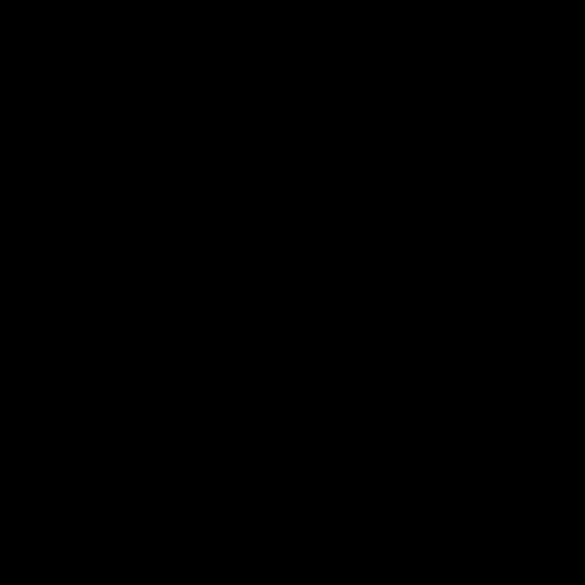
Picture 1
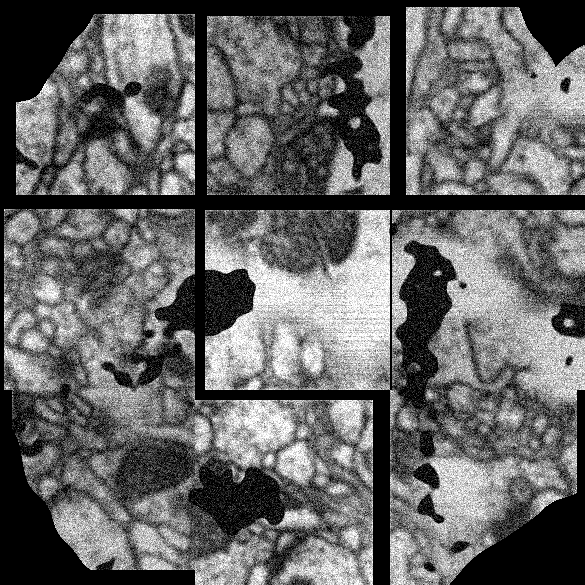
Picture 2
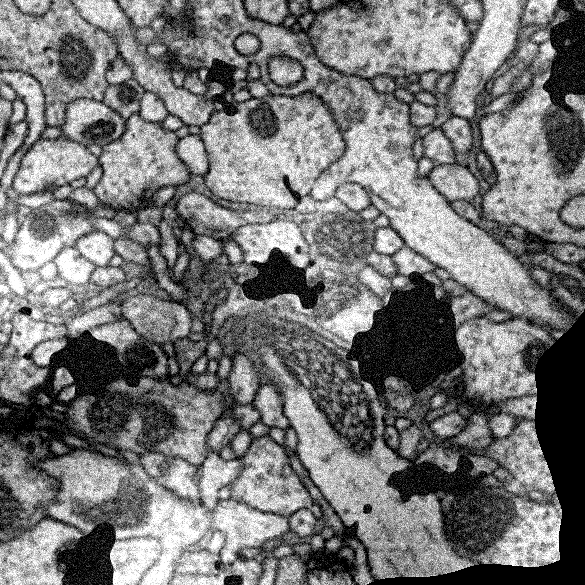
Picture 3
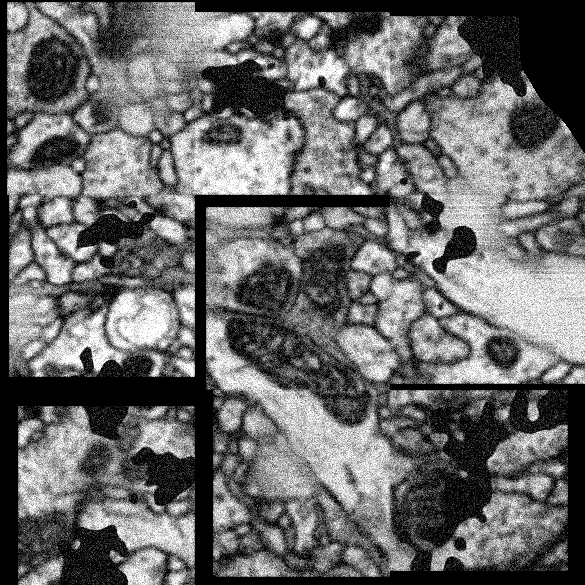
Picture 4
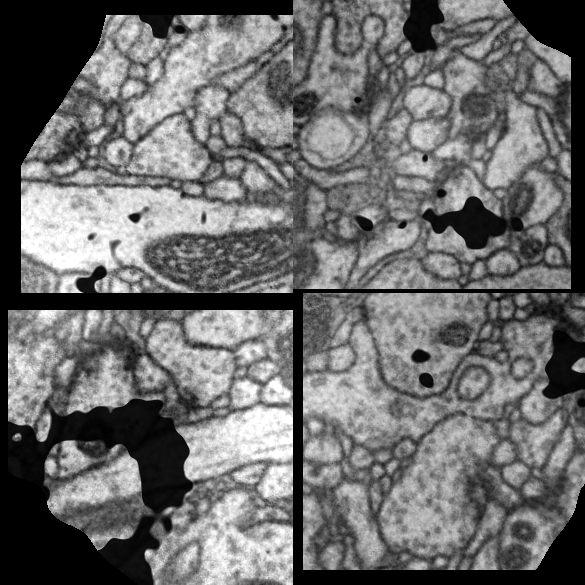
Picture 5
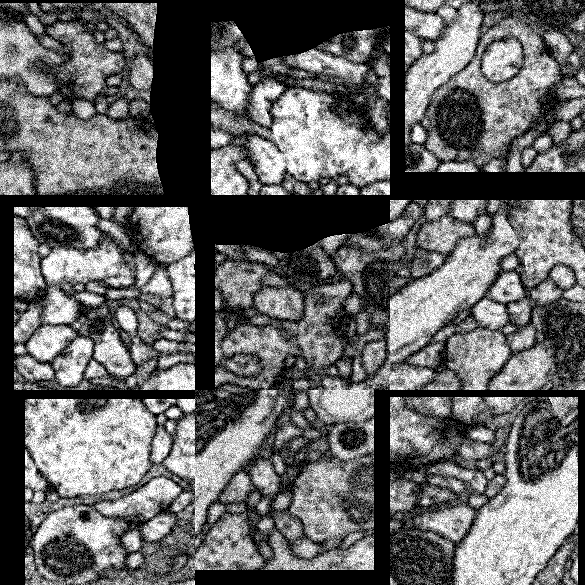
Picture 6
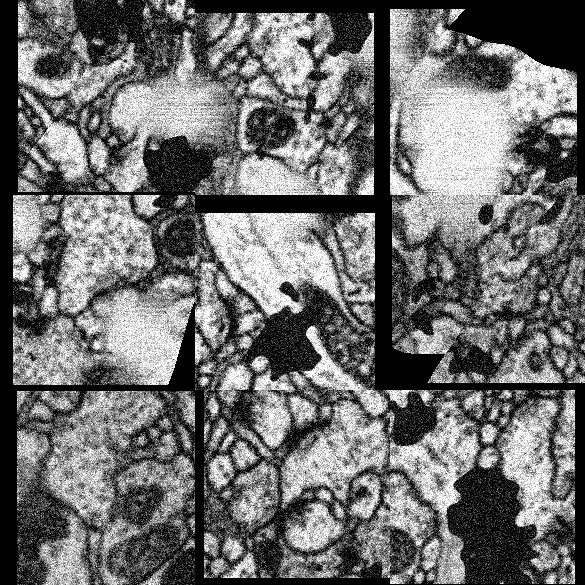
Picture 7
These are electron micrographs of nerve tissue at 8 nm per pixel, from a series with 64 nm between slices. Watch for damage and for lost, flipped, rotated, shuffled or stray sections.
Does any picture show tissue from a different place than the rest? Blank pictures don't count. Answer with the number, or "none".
none

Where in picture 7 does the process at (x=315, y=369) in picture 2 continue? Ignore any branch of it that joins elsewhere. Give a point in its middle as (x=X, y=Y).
(x=98, y=154)

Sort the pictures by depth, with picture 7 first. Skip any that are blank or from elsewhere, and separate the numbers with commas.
7, 3, 5, 6, 4, 2

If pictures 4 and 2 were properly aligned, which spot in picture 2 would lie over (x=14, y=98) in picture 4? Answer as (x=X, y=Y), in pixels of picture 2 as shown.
(x=248, y=550)

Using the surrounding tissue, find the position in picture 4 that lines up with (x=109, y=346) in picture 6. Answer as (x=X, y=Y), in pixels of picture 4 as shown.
(x=17, y=247)

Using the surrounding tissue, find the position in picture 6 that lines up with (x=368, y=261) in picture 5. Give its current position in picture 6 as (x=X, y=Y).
(x=116, y=503)

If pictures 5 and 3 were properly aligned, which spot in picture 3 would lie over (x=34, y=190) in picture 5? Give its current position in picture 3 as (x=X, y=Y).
(x=384, y=566)

